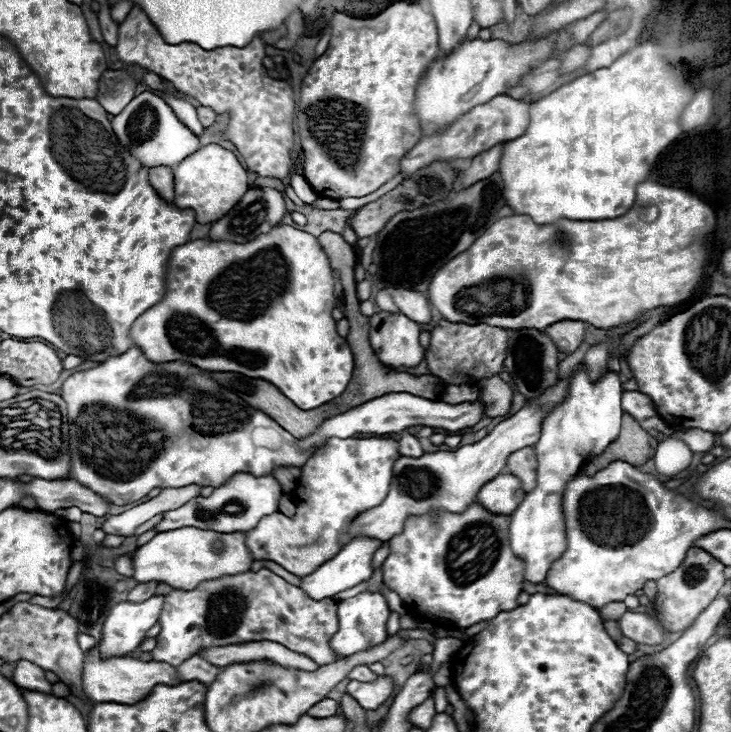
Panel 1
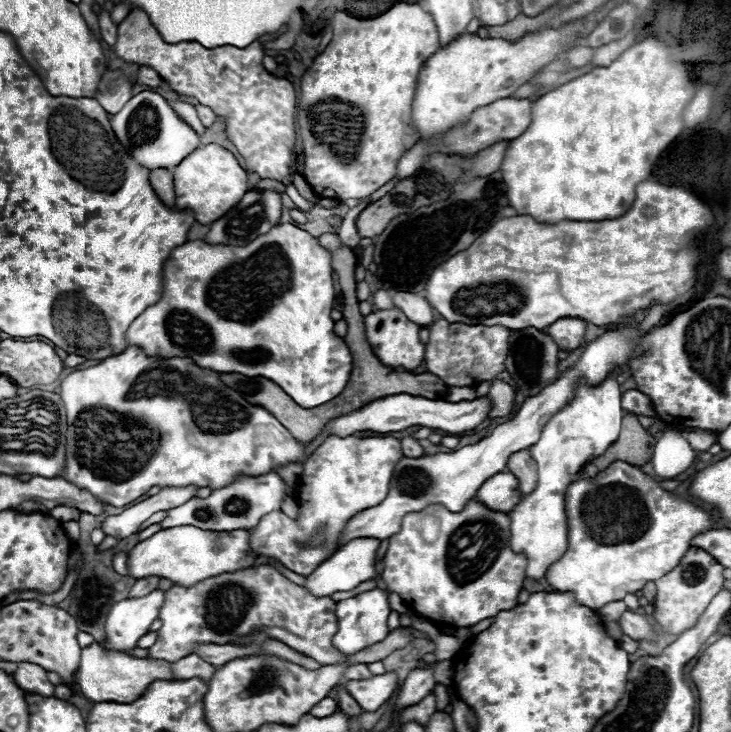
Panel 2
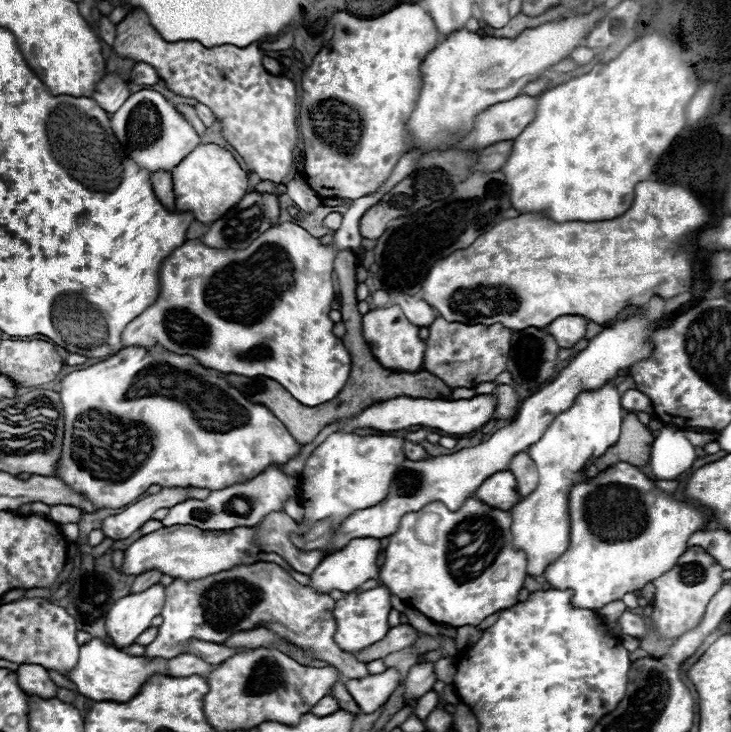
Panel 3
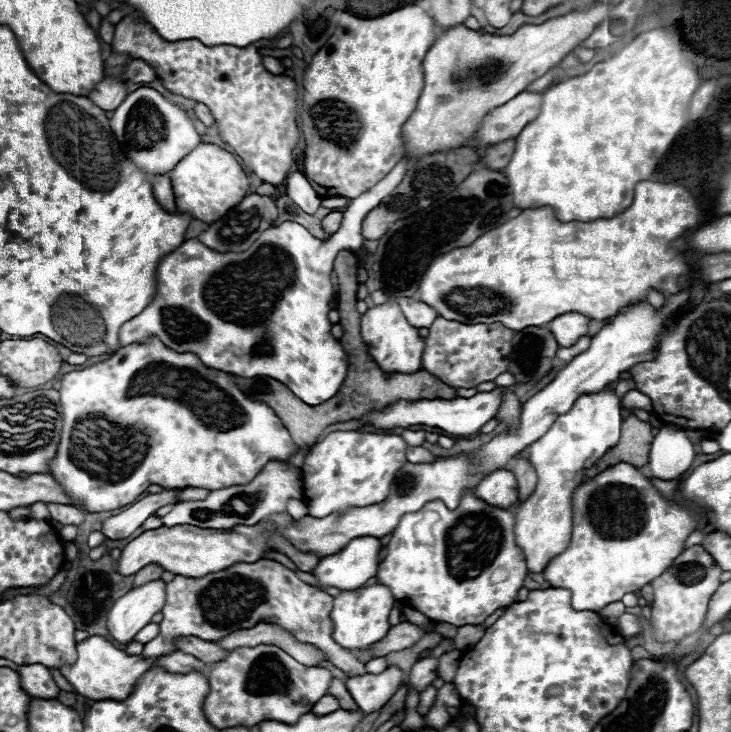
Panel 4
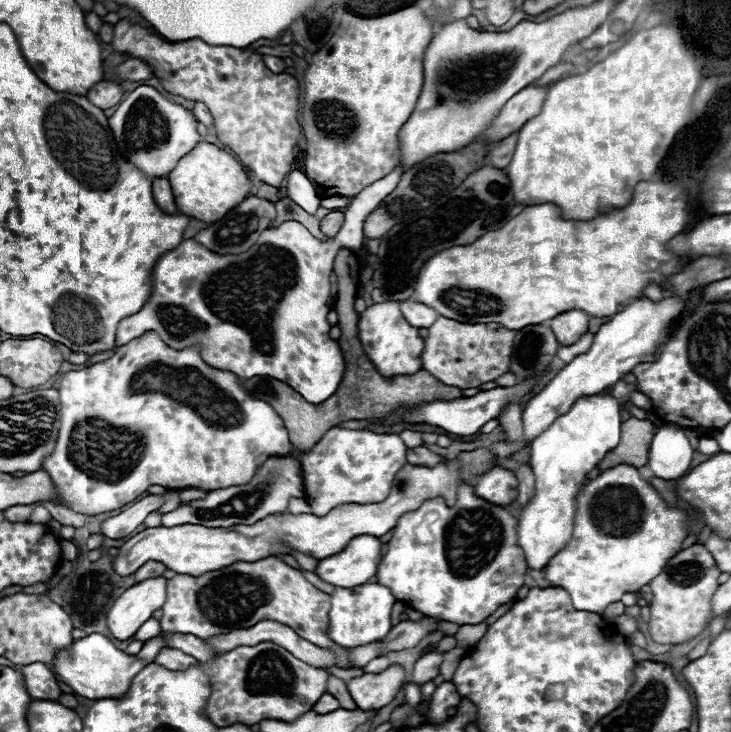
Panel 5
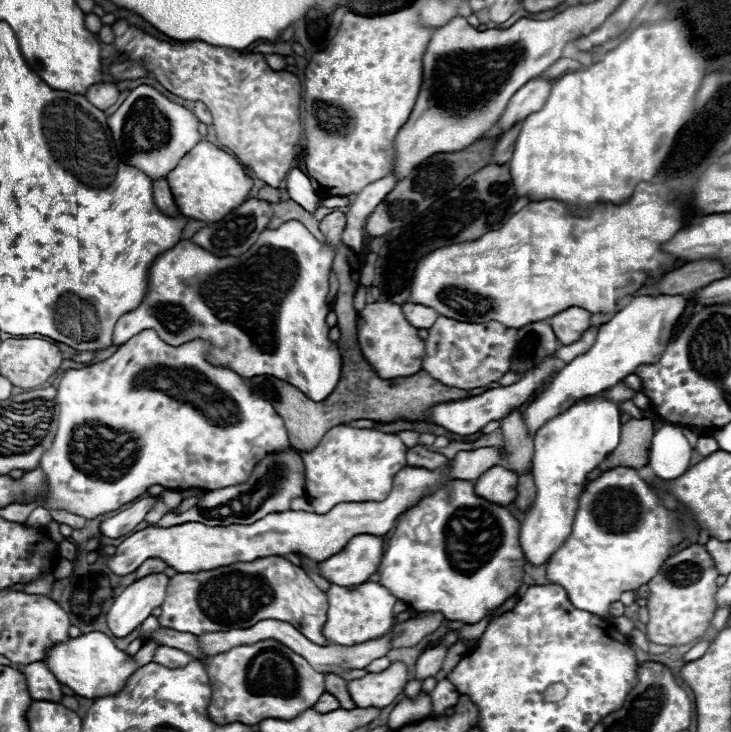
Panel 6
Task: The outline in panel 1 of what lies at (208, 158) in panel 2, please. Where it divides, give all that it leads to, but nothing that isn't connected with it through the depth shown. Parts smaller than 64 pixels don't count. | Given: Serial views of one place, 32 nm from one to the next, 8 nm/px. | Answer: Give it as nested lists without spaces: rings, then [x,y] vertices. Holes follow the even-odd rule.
[[[208,144],[200,146],[188,158],[184,158],[174,168],[174,206],[178,208],[192,208],[196,214],[196,222],[212,224],[220,220],[228,210],[232,210],[248,190],[248,172],[242,168],[234,152],[218,146]]]

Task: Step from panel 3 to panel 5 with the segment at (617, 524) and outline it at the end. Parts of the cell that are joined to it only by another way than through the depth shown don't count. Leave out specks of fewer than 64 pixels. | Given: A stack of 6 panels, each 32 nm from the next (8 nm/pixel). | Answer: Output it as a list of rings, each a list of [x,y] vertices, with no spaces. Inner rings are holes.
[[[620,464],[602,472],[598,478],[588,480],[578,498],[576,498],[576,516],[574,516],[574,532],[570,542],[550,558],[546,564],[546,578],[554,586],[562,586],[568,590],[572,598],[572,606],[576,610],[588,610],[594,614],[604,614],[608,604],[618,602],[624,592],[636,592],[644,584],[648,584],[654,576],[658,576],[668,564],[672,556],[676,556],[682,548],[688,530],[686,512],[678,508],[668,508],[664,500],[658,496],[656,488],[640,478],[634,466]]]

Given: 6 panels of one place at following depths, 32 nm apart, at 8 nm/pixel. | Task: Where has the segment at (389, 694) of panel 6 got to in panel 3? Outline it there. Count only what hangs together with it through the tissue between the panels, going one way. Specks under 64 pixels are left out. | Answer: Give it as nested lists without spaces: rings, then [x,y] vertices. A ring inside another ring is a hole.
[[[388,668],[382,674],[368,674],[364,678],[352,678],[346,682],[348,692],[360,706],[360,712],[370,714],[378,710],[386,700],[392,696],[392,692],[400,686],[402,676],[396,668]]]

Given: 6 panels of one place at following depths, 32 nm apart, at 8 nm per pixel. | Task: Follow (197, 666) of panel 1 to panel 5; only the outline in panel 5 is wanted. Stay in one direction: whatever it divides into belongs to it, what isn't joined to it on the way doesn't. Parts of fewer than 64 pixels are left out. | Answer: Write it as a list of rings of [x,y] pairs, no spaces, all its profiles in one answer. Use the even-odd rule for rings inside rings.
[[[162,648],[158,652],[158,656],[154,658],[154,662],[164,668],[176,670],[176,668],[188,668],[188,664],[196,664],[198,660],[192,658],[190,654],[184,654],[182,650],[176,650],[176,648]]]

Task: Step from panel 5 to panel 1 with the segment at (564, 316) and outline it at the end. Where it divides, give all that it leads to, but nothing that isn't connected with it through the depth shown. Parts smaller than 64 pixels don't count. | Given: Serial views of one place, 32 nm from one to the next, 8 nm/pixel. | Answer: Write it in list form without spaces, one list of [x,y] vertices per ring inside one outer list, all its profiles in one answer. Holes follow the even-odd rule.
[[[560,320],[544,328],[544,334],[552,336],[552,342],[556,344],[556,348],[560,348],[560,352],[570,354],[582,344],[584,330],[586,330],[586,322],[582,320]]]

